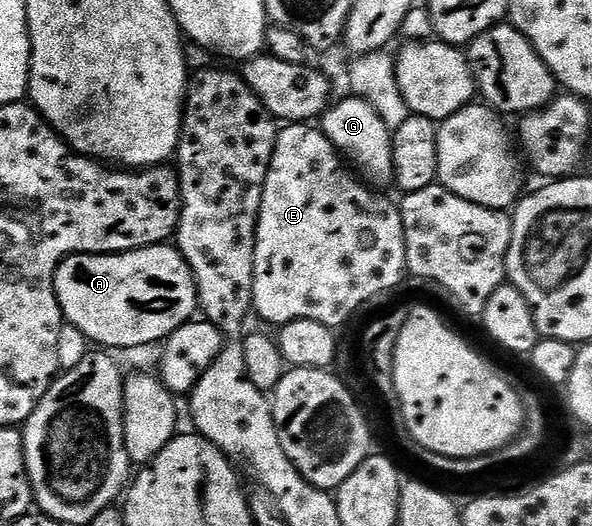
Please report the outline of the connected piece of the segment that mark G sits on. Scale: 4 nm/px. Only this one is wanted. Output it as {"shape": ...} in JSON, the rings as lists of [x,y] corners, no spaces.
{"shape":[[[348,97],[344,102],[336,101],[327,107],[327,111],[321,116],[321,129],[340,155],[354,167],[369,186],[377,190],[385,190],[385,187],[390,187],[395,180],[391,147],[392,131],[363,98]]]}

